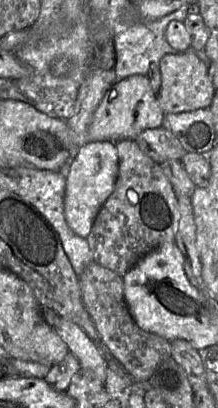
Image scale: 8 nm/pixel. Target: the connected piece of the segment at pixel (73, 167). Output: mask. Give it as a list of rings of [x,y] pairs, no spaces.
[[[95,141],[83,145],[68,165],[64,212],[70,229],[80,237],[87,238],[95,218],[112,194],[119,172],[116,144],[111,141]]]

